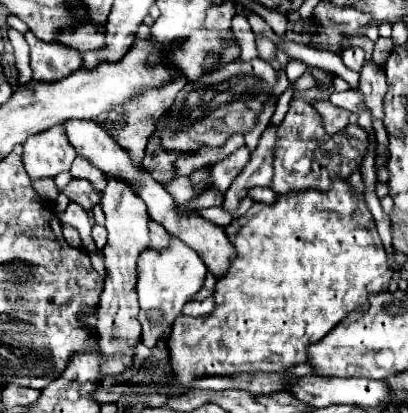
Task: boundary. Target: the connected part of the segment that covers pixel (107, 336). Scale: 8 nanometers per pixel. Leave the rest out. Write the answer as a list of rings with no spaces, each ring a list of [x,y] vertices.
[[[105,175],[105,179],[107,187],[101,193],[101,207],[107,217],[105,227],[109,231],[109,241],[103,249],[107,279],[97,309],[96,330],[100,338],[98,345],[102,355],[107,358],[117,353],[133,351],[133,347],[137,347],[141,339],[141,325],[137,319],[139,303],[133,287],[137,283],[137,257],[149,247],[149,213],[145,211],[145,203],[141,203],[141,197],[133,191],[133,187],[129,187],[129,183],[125,183],[123,179],[113,179],[113,175]]]

